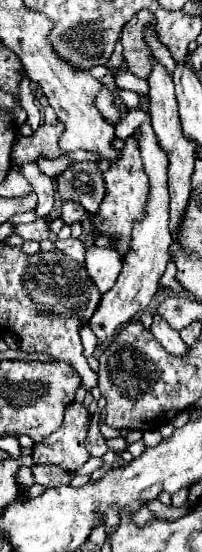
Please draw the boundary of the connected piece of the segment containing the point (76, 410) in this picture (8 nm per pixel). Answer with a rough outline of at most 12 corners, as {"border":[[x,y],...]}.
{"border":[[68,405],[62,427],[34,445],[38,465],[82,467],[88,409]]}

